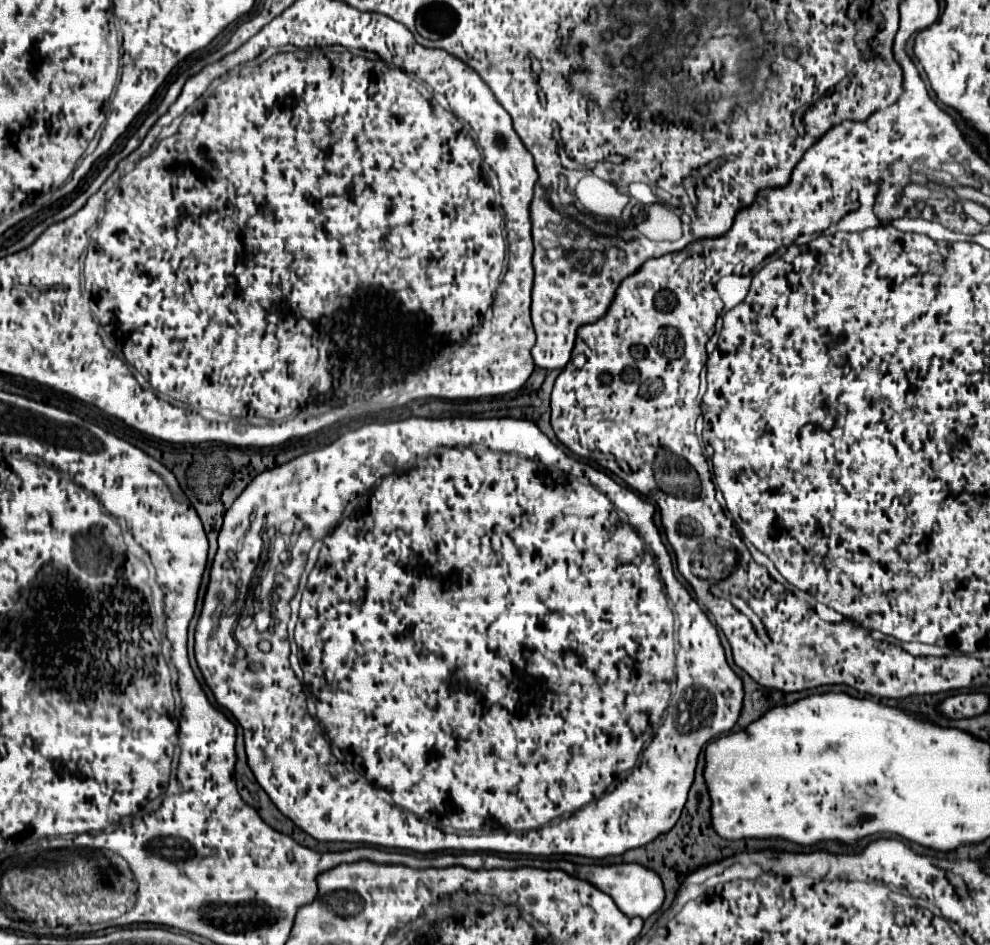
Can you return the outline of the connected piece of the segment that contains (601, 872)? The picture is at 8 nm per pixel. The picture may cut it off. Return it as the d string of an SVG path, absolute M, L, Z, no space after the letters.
M636 862L628 864L588 864L588 882L594 886L602 888L602 892L610 894L616 902L616 906L626 914L626 916L640 916L648 918L656 910L660 910L664 902L664 886L658 874L654 870L646 870L646 866L638 866Z

